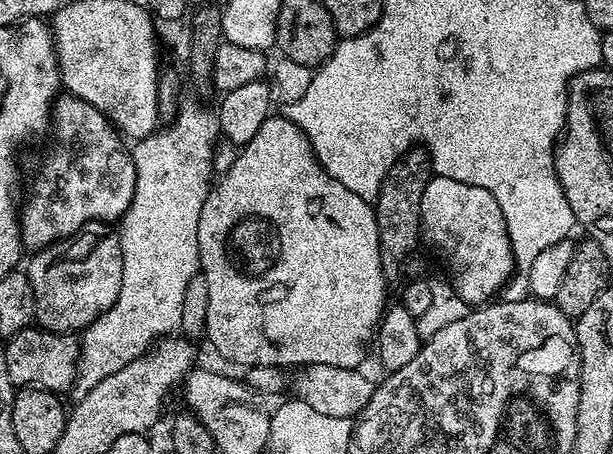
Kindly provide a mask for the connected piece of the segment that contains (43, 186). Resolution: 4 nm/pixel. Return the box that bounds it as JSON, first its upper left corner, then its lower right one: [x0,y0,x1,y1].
[19,96,135,251]

